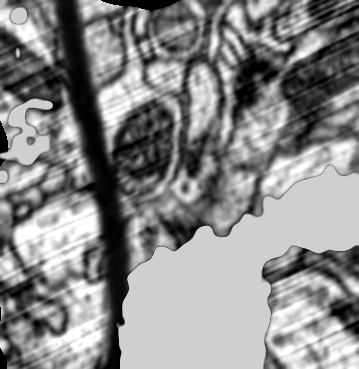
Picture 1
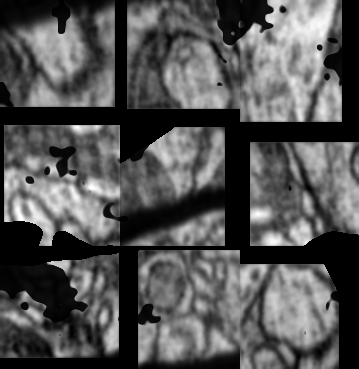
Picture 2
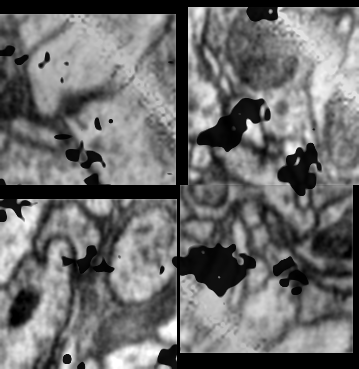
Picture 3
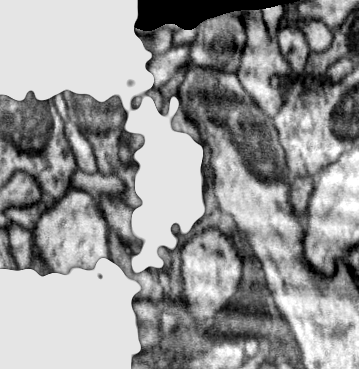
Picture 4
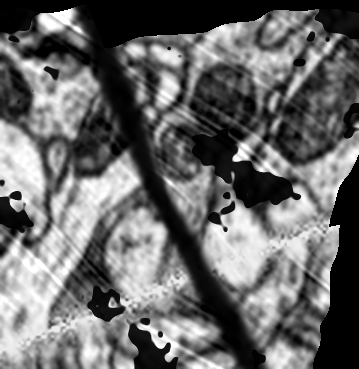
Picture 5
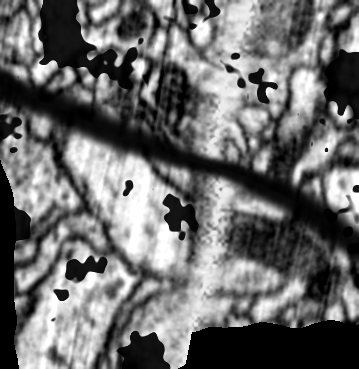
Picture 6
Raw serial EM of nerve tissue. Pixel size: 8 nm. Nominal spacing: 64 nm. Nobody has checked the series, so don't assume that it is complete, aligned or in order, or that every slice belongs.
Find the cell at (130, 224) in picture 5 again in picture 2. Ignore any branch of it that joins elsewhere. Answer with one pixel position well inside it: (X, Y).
(192, 74)

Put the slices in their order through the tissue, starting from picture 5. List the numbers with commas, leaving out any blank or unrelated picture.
5, 4, 2, 1, 3, 6

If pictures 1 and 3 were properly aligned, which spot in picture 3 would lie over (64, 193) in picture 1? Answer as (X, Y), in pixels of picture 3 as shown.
(211, 172)

